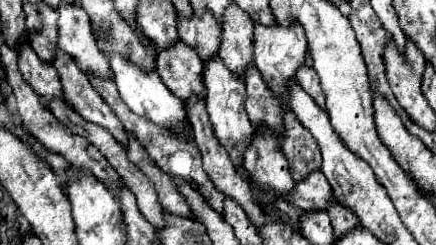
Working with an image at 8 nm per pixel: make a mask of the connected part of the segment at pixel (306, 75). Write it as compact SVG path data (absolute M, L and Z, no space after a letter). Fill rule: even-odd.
M305 66L305 70L301 70L301 74L297 74L297 80L299 80L301 88L317 102L317 106L321 106L325 110L325 94L321 92L317 72L313 68L307 68Z

